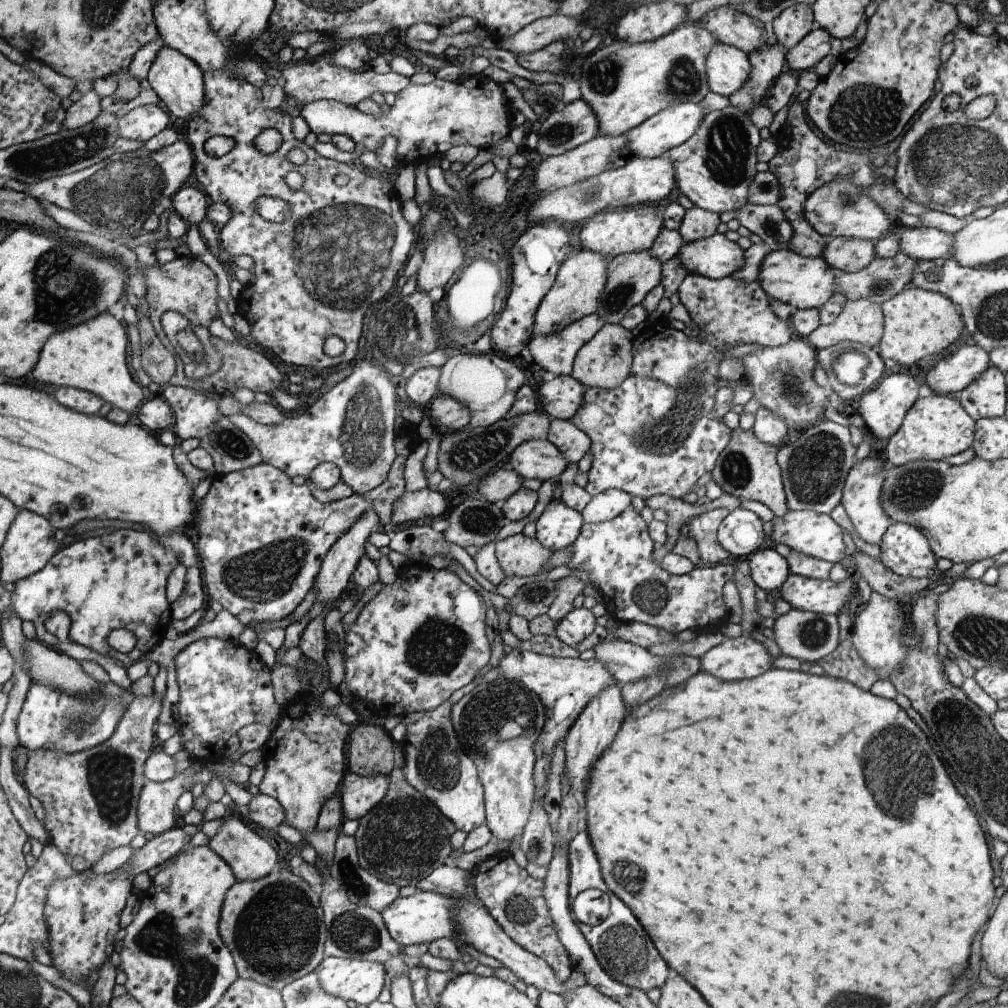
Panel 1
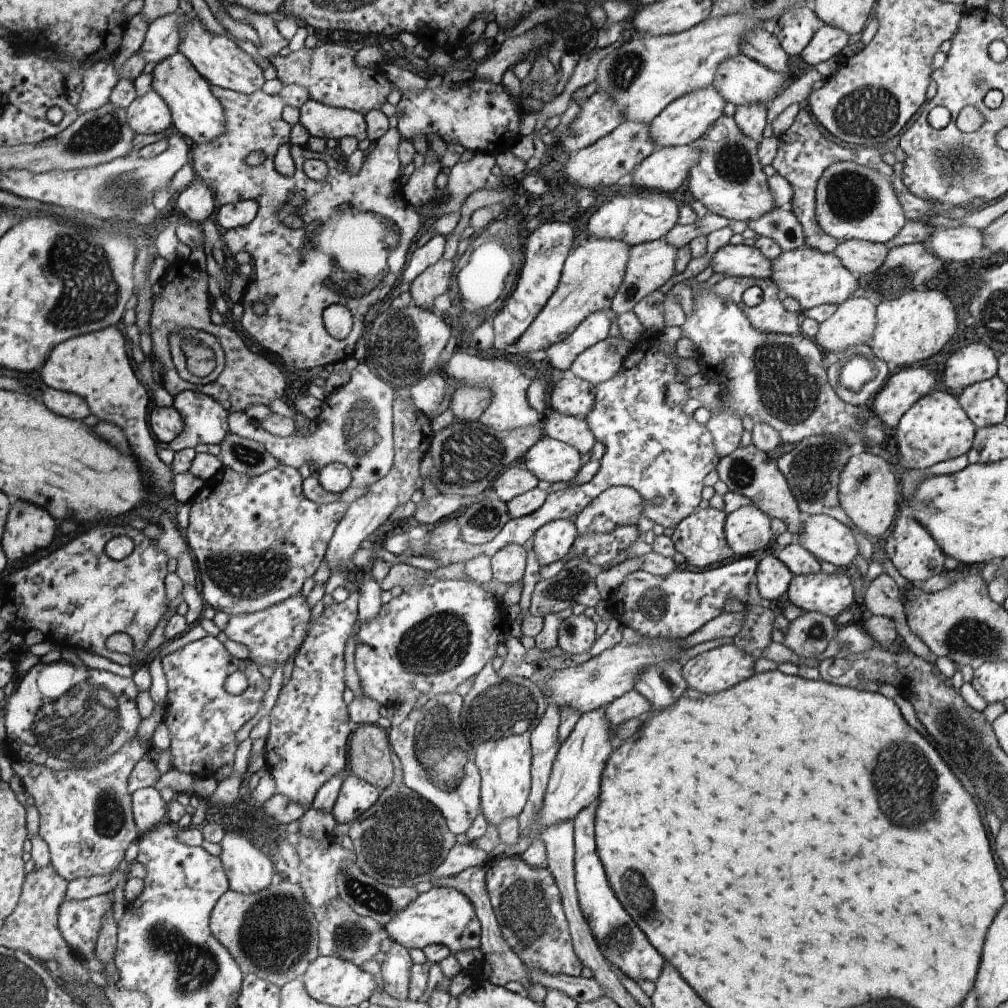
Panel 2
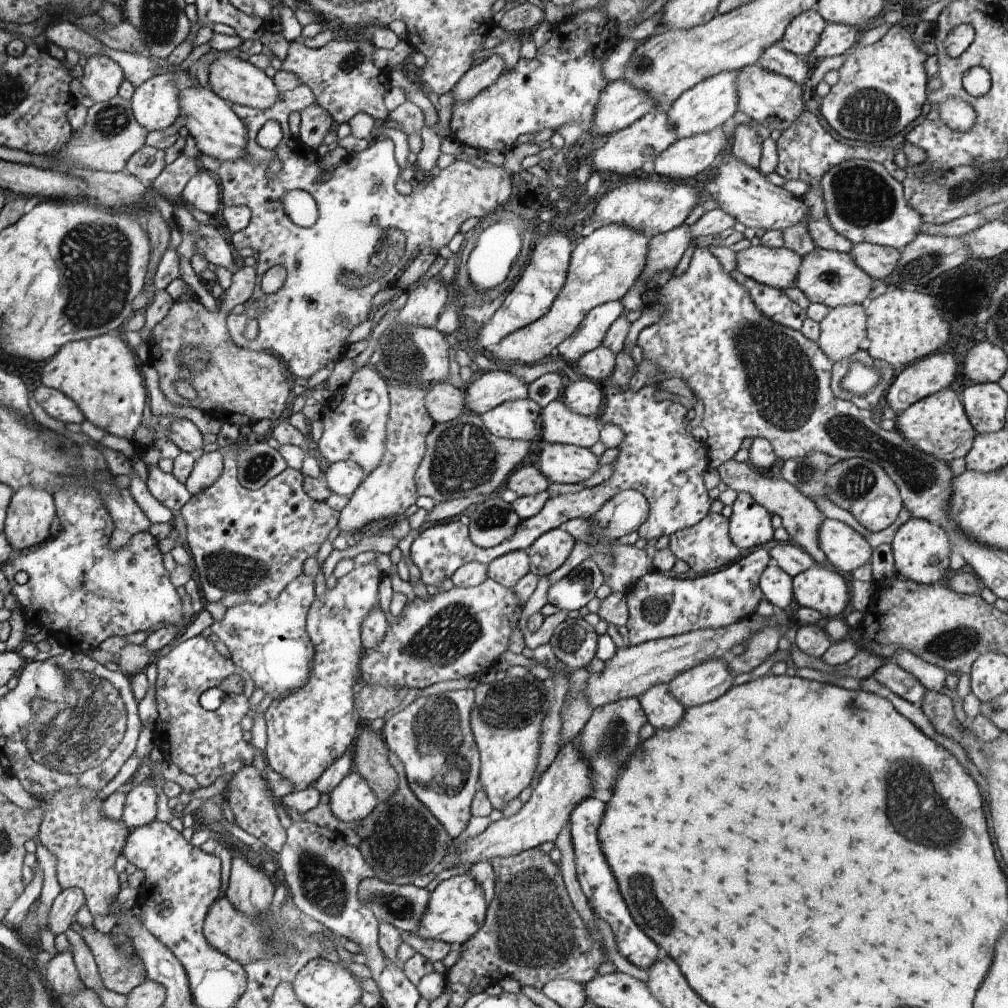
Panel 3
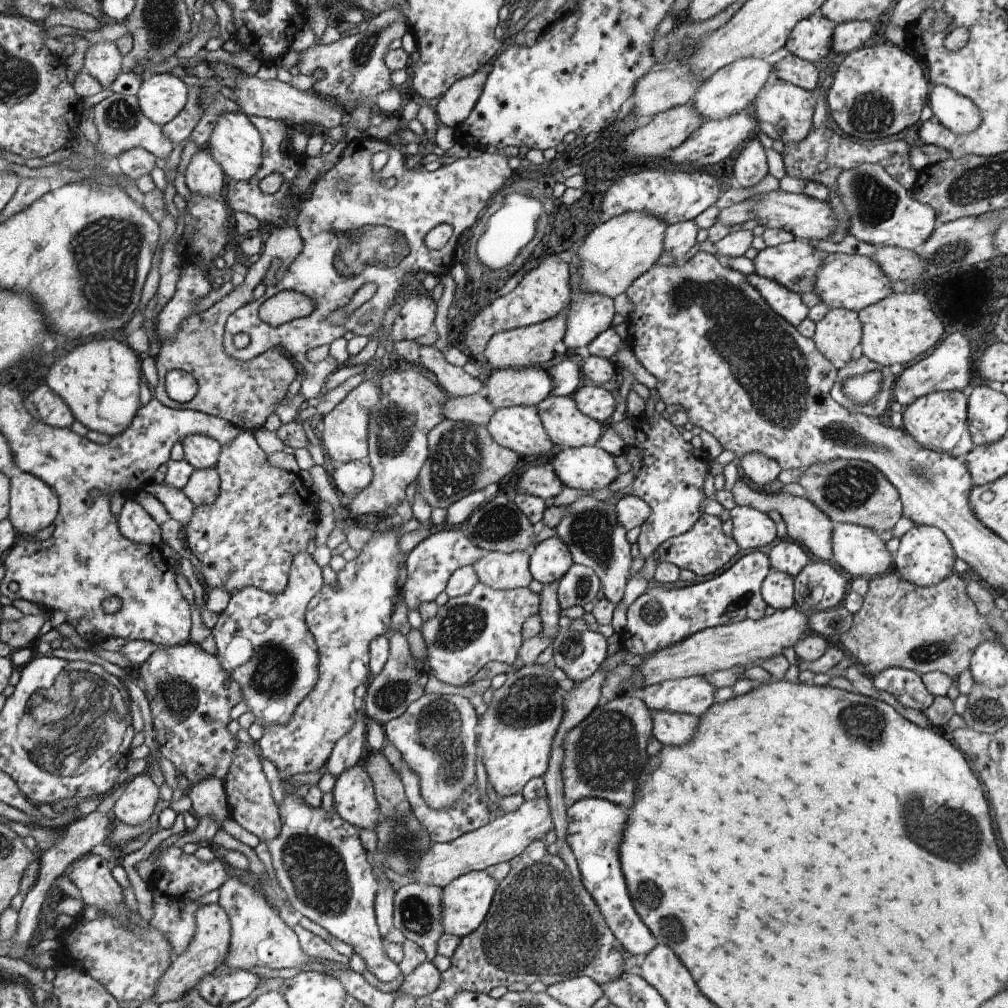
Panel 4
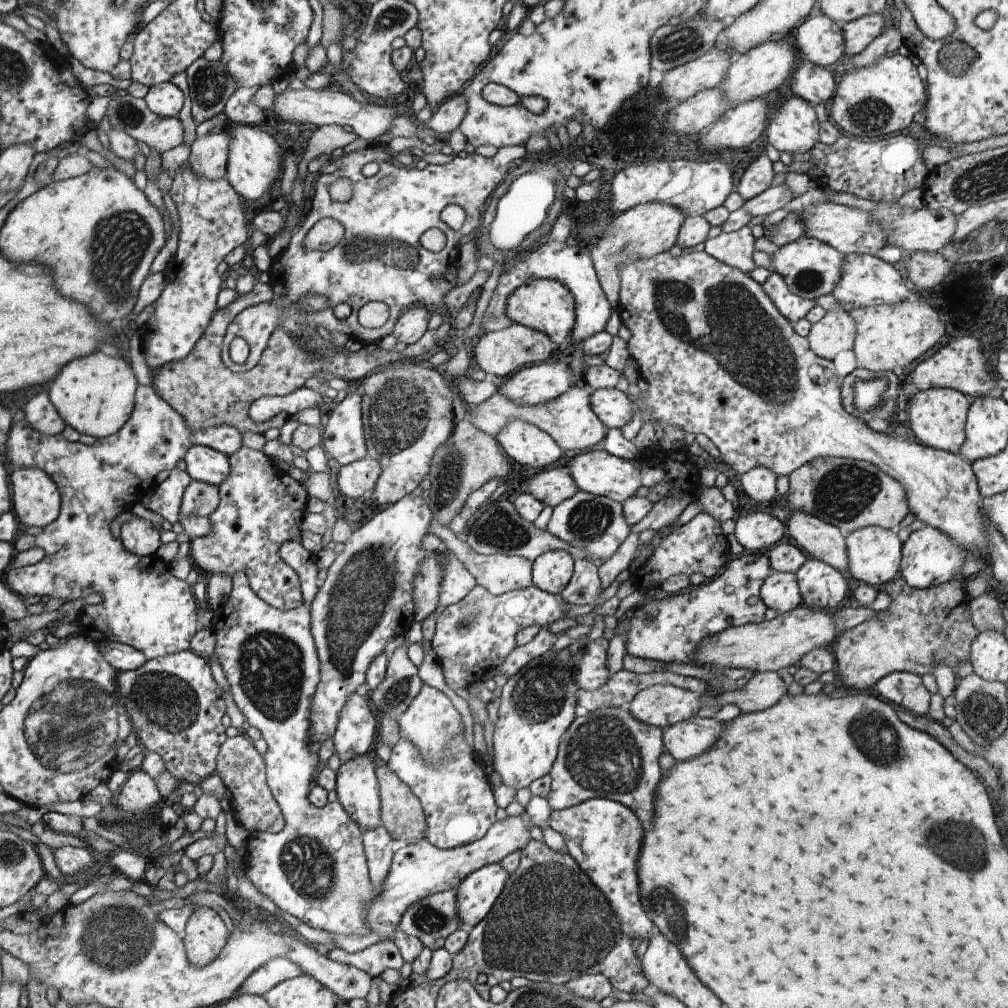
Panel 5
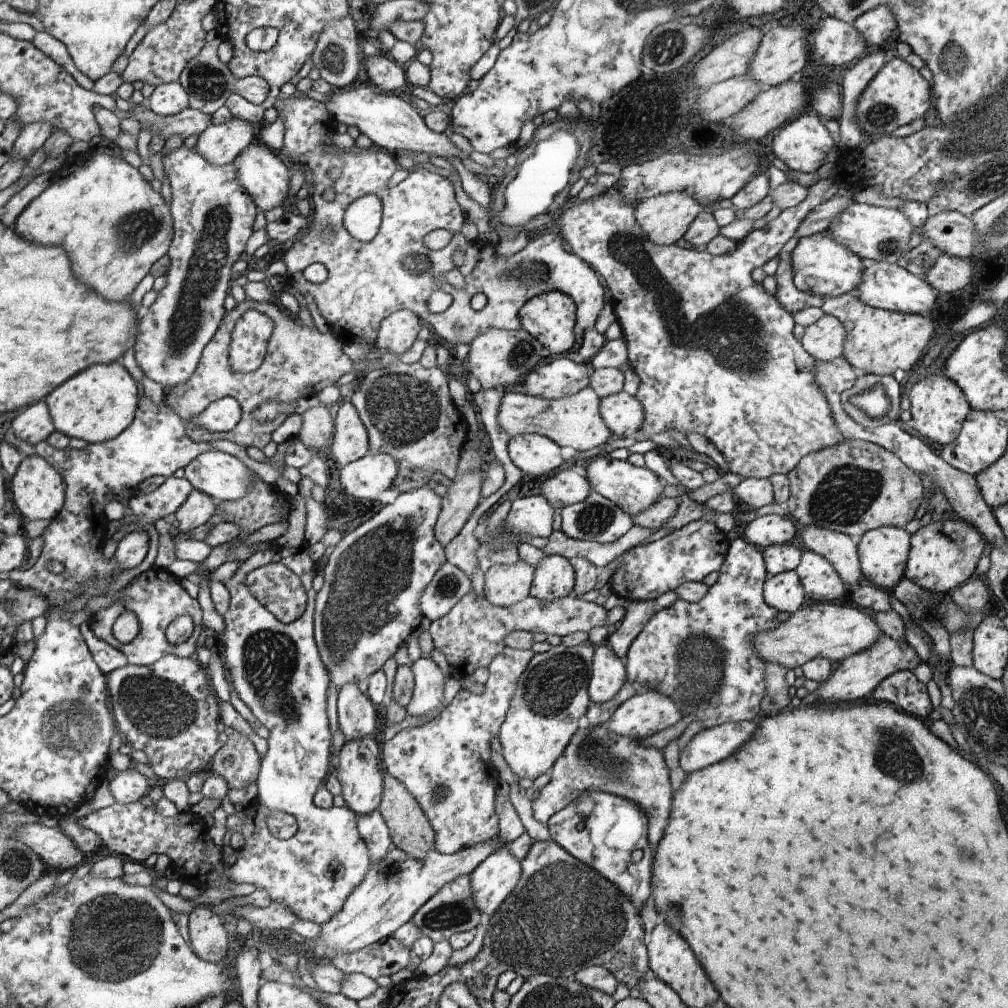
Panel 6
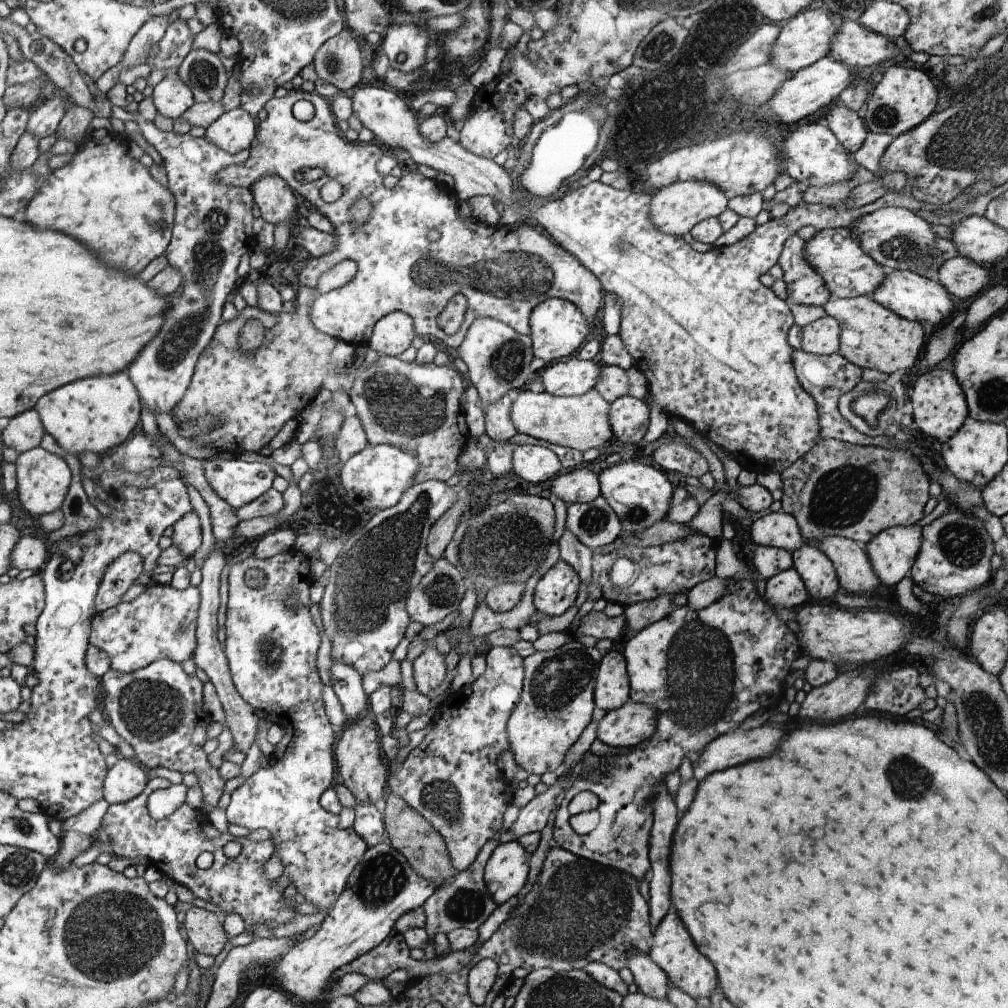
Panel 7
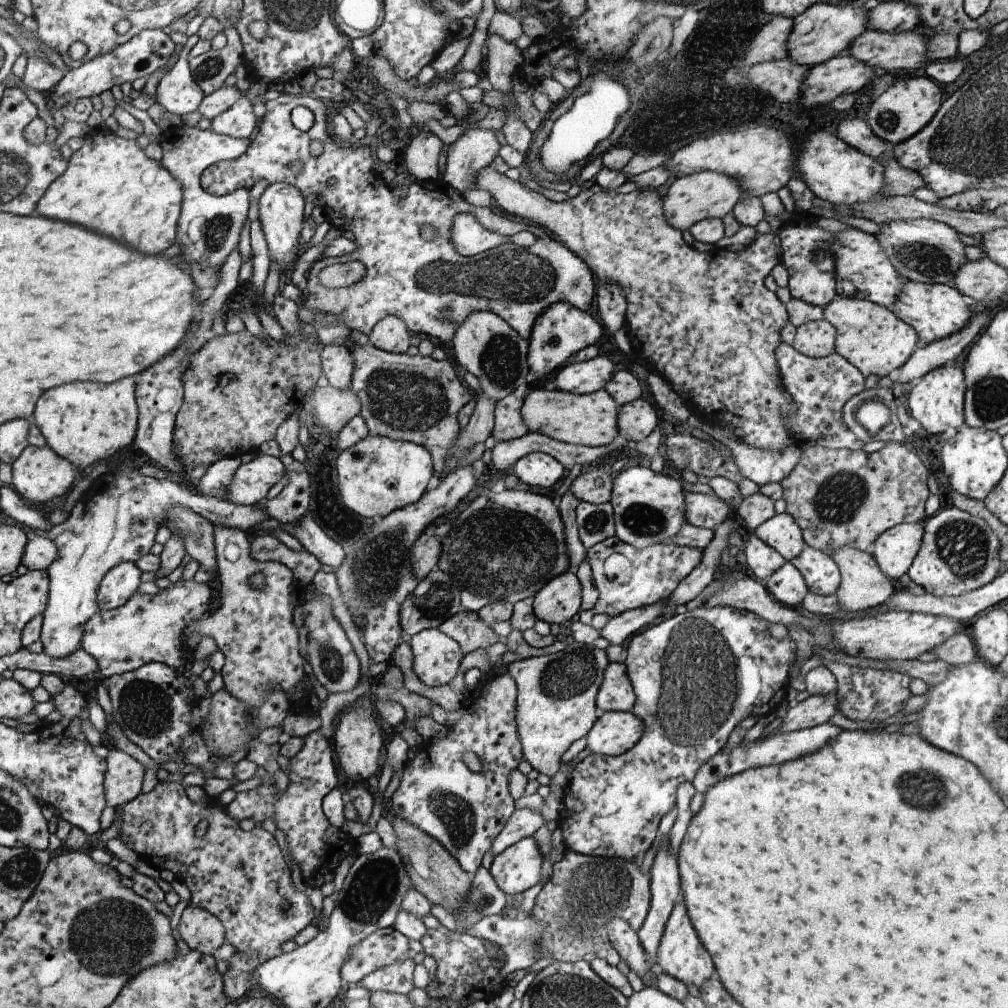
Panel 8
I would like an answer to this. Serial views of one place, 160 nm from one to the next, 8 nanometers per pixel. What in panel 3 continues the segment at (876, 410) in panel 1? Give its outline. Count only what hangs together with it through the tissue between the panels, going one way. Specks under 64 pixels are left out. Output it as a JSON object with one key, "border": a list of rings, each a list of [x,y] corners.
{"border":[[[934,353],[923,360],[918,359],[907,368],[904,368],[898,376],[894,378],[887,393],[885,393],[886,402],[892,408],[892,410],[899,415],[907,408],[910,408],[916,401],[922,400],[939,390],[948,389],[956,378],[956,370],[958,366],[956,364],[956,358],[952,354],[940,354]]]}

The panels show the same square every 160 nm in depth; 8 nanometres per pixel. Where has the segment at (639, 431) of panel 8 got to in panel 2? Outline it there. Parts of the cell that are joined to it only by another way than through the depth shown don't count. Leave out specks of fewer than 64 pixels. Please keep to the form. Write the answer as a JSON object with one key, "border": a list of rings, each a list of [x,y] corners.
{"border":[[[566,374],[548,394],[549,408],[563,415],[586,419],[595,406],[596,387],[579,376]]]}

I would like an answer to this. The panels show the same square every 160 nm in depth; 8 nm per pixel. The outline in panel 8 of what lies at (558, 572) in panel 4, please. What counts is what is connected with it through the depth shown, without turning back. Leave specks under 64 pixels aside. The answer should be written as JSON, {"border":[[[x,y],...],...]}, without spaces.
{"border":[[[571,570],[556,576],[533,598],[534,615],[550,625],[570,621],[579,614],[580,607],[581,585]]]}

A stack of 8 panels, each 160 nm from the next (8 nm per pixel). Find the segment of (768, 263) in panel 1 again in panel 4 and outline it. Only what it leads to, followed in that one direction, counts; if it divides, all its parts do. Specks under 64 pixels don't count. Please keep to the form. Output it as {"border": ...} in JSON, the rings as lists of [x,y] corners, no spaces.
{"border":[[[834,253],[829,254],[822,262],[818,274],[816,274],[816,293],[822,303],[826,303],[832,309],[848,309],[859,311],[872,303],[886,298],[892,293],[892,280],[886,276],[873,257],[860,254]]]}

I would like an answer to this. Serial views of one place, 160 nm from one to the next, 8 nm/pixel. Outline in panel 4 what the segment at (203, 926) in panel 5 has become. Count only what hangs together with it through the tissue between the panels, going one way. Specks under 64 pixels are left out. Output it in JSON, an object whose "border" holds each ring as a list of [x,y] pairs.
{"border":[[[219,904],[200,906],[199,910],[196,910],[196,931],[192,943],[187,950],[175,957],[167,973],[160,978],[160,984],[156,986],[158,990],[154,994],[154,1003],[160,1005],[184,998],[184,994],[196,988],[206,974],[223,965],[228,957],[228,944],[231,944],[231,922],[228,922],[227,912],[224,912]]]}

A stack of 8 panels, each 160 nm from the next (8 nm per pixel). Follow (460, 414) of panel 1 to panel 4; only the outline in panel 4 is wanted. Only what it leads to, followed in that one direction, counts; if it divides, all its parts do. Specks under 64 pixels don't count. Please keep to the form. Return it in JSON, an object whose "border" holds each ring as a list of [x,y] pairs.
{"border":[[[539,366],[523,369],[495,369],[482,393],[495,409],[537,405],[551,394],[553,380]]]}

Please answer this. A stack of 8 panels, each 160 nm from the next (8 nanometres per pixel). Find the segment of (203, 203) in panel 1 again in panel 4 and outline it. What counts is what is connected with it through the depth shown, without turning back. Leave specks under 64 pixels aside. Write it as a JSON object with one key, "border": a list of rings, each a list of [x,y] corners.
{"border":[[[205,146],[192,157],[185,172],[185,183],[190,192],[199,197],[220,195],[224,188],[223,167],[212,158],[211,151]]]}

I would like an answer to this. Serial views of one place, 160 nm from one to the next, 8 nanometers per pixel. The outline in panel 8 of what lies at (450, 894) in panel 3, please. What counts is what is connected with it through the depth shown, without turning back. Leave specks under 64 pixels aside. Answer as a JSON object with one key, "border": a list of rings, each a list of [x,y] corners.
{"border":[[[534,836],[524,838],[518,841],[515,845],[504,850],[502,854],[495,856],[490,874],[500,886],[502,892],[512,895],[518,895],[524,891],[531,889],[533,886],[542,882],[542,875],[547,871],[543,863],[543,855],[540,853],[540,848],[536,844]]]}

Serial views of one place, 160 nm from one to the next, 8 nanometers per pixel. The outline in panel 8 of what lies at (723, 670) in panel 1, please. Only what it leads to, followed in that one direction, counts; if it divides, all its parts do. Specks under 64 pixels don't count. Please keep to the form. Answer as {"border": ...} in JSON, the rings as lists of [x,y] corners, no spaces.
{"border":[[[604,711],[586,737],[586,748],[600,756],[620,756],[644,735],[644,723],[630,712]]]}

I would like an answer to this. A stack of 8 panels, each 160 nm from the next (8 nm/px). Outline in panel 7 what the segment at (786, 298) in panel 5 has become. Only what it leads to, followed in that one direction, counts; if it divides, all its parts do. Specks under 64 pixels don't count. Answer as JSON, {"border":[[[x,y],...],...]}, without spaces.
{"border":[[[793,235],[784,242],[779,265],[784,271],[788,299],[791,304],[824,307],[833,297],[825,288],[824,278],[810,266],[804,256],[806,242]]]}

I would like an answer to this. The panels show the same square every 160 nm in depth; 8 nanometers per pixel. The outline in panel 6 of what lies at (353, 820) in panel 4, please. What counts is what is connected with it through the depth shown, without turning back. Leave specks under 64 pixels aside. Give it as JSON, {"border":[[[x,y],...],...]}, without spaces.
{"border":[[[356,738],[344,743],[339,754],[338,781],[342,788],[342,797],[346,801],[346,808],[355,814],[372,814],[379,809],[382,799],[382,786],[384,786],[384,768],[380,760],[380,748],[370,738]]]}

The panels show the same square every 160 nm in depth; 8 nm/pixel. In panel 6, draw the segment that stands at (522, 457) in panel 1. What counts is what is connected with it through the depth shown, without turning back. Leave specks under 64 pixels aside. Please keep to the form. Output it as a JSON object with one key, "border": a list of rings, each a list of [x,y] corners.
{"border":[[[598,455],[590,464],[585,462],[581,470],[590,480],[594,491],[614,502],[630,517],[644,512],[646,508],[650,508],[654,502],[658,502],[664,496],[662,482],[658,482],[658,476],[654,472],[650,472],[647,467],[636,468],[627,460],[616,460],[610,455]]]}

